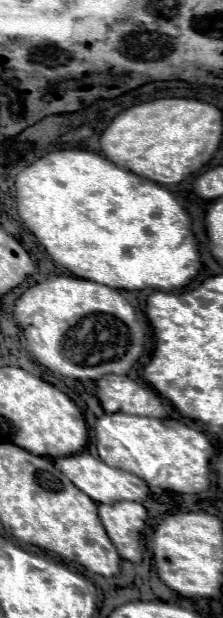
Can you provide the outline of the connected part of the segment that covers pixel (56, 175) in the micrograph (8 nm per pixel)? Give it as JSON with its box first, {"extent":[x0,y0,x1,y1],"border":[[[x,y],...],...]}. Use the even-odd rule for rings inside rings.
{"extent":[16,151,202,291],"border":[[[52,151],[28,165],[16,177],[18,215],[36,235],[48,255],[70,273],[92,279],[114,289],[162,289],[174,291],[186,287],[202,267],[196,237],[190,229],[190,215],[175,196],[162,185],[116,167],[106,157],[80,151]]]}

